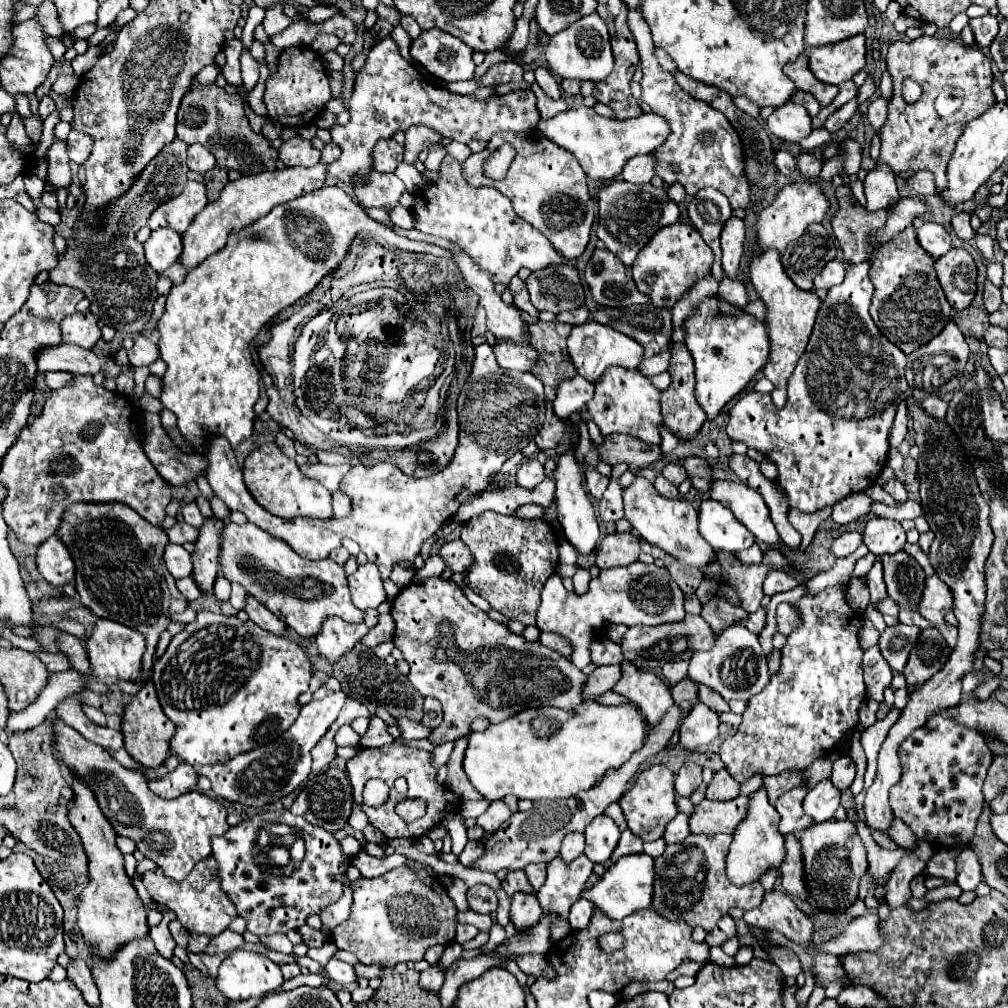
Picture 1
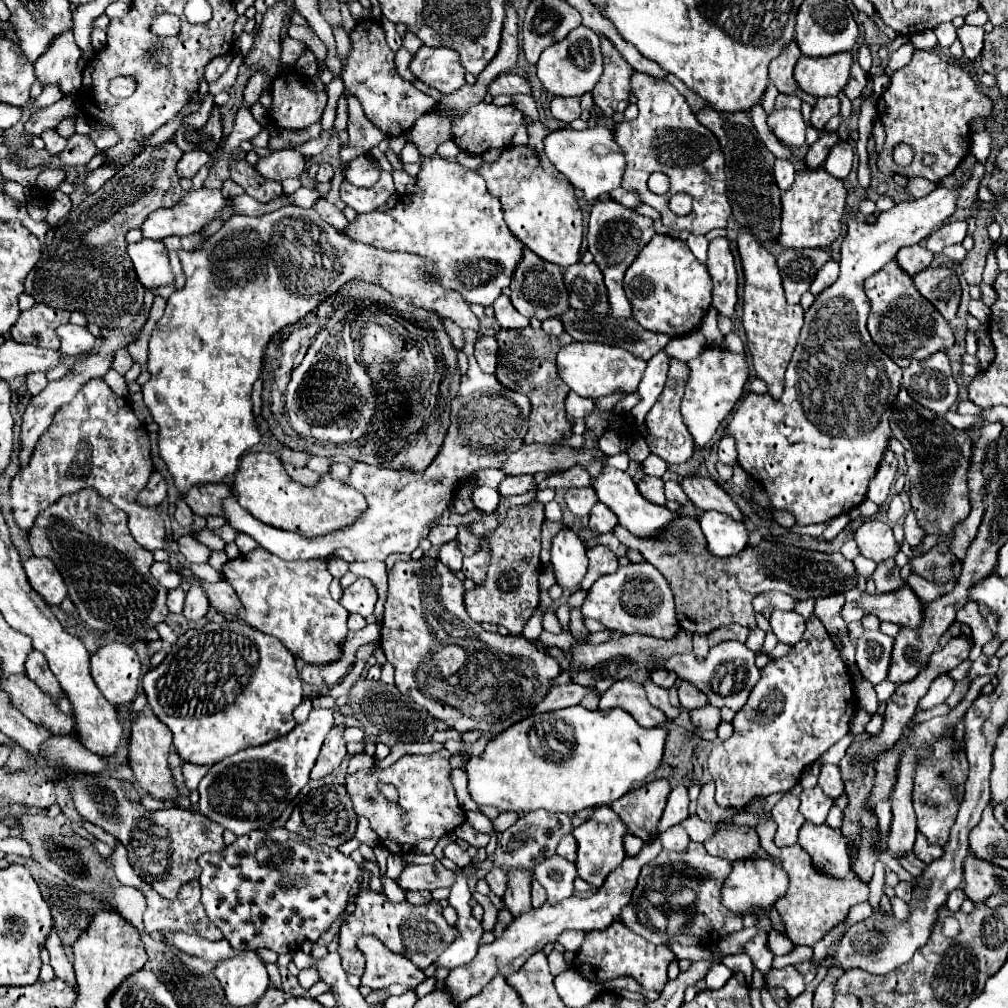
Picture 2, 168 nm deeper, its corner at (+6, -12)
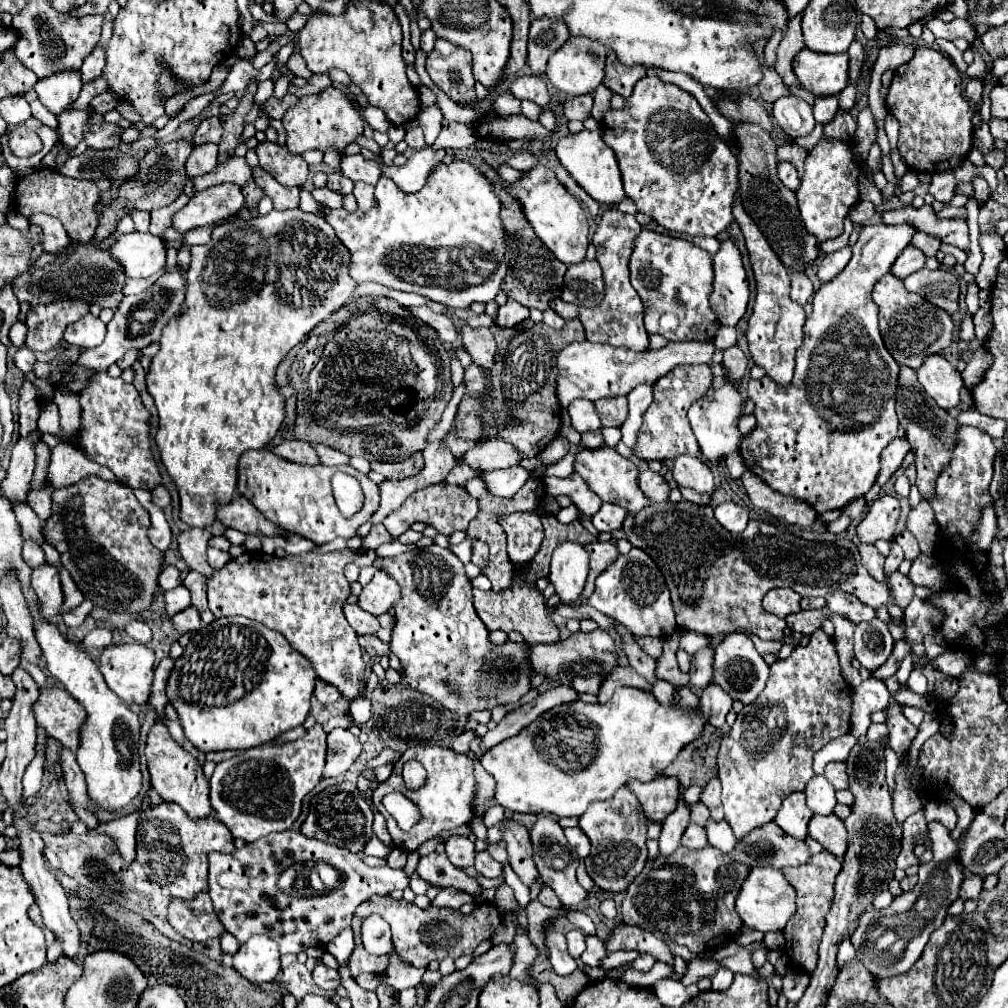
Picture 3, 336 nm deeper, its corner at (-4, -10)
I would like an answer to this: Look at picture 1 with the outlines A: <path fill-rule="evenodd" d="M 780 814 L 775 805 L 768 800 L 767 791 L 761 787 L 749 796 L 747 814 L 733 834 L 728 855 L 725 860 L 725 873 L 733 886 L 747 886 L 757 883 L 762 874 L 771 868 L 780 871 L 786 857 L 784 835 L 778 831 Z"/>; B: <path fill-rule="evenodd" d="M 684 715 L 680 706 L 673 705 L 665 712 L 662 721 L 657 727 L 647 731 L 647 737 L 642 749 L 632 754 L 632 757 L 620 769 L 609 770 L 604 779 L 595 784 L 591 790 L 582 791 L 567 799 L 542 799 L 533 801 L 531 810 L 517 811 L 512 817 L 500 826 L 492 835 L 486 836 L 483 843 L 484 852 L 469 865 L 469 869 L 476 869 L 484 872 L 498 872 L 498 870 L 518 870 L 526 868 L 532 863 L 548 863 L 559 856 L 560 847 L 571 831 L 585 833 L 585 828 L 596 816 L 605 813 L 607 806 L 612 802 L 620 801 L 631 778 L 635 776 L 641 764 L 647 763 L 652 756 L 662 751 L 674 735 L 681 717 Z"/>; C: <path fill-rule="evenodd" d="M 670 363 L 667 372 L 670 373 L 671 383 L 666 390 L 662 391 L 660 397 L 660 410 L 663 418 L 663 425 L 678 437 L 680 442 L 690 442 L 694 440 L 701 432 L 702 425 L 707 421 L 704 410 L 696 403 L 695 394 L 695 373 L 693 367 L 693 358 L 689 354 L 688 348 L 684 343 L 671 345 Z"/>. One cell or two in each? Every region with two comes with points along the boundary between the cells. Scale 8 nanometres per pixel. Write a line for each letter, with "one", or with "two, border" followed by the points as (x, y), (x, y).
A: one
B: one
C: one

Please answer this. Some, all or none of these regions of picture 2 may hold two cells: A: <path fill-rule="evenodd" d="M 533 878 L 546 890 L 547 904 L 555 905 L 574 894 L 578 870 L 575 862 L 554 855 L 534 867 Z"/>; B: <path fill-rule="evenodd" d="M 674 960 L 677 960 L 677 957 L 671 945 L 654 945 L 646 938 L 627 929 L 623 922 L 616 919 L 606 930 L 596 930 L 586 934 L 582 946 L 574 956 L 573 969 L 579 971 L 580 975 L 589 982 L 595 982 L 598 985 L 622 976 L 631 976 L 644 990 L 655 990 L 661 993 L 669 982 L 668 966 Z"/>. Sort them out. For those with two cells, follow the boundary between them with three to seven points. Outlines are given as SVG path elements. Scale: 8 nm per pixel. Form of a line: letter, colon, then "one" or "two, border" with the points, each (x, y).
A: one
B: one

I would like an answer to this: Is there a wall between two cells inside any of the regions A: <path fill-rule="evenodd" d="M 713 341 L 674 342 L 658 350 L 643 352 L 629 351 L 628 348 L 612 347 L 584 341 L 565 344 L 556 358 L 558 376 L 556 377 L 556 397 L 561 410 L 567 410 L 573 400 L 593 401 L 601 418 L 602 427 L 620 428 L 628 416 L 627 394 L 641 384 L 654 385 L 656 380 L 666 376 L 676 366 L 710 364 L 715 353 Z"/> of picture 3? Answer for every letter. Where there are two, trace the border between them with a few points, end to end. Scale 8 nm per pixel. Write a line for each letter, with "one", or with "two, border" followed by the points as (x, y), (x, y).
A: two, border (626, 395), (615, 395), (611, 398), (599, 398), (593, 401)

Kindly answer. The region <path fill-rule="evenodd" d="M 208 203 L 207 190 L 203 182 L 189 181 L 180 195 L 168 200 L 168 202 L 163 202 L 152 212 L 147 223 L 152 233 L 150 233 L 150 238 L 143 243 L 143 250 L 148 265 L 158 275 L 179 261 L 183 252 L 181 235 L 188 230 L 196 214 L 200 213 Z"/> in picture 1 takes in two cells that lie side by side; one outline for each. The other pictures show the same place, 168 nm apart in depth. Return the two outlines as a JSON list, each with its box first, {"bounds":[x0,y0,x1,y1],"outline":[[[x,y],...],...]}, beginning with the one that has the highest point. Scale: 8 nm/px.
[{"bounds":[147,181,209,235],"outline":[[[189,181],[180,195],[163,202],[152,212],[147,226],[154,231],[162,227],[172,228],[183,235],[196,214],[209,203],[203,182]]]},{"bounds":[143,227,183,275],"outline":[[[162,227],[152,231],[149,237],[143,243],[145,258],[159,275],[179,261],[183,252],[181,235],[172,228]]]}]

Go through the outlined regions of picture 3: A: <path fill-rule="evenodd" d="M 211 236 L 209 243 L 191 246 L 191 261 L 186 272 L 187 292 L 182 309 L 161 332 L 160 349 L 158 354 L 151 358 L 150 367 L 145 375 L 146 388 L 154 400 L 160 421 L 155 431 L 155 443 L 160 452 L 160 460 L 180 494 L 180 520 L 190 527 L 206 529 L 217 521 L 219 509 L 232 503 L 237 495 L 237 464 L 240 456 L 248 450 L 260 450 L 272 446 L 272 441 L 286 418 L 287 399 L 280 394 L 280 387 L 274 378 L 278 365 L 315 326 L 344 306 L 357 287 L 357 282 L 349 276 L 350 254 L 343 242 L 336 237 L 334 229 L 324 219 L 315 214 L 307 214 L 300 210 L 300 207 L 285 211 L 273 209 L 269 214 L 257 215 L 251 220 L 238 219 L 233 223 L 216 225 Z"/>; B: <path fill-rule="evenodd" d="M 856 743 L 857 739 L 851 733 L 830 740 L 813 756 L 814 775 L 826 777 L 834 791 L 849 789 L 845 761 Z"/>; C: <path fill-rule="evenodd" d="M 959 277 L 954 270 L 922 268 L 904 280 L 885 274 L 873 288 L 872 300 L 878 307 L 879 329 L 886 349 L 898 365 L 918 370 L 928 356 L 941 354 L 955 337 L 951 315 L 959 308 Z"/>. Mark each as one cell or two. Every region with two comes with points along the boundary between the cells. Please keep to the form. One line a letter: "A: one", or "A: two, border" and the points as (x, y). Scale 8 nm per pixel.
A: one
B: two, border (844, 762), (831, 761), (824, 768), (823, 775)
C: two, border (902, 280), (903, 285), (909, 291), (921, 295), (950, 315)

